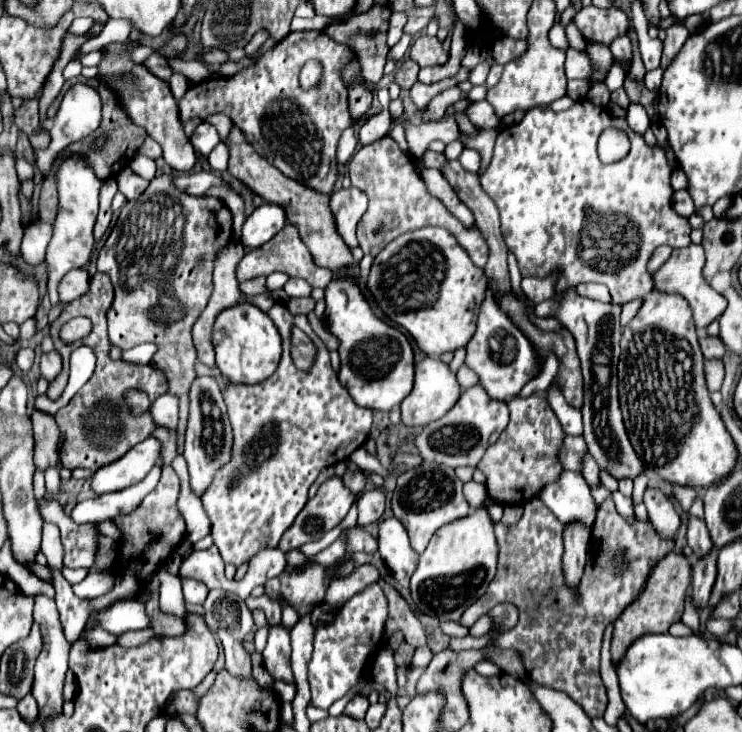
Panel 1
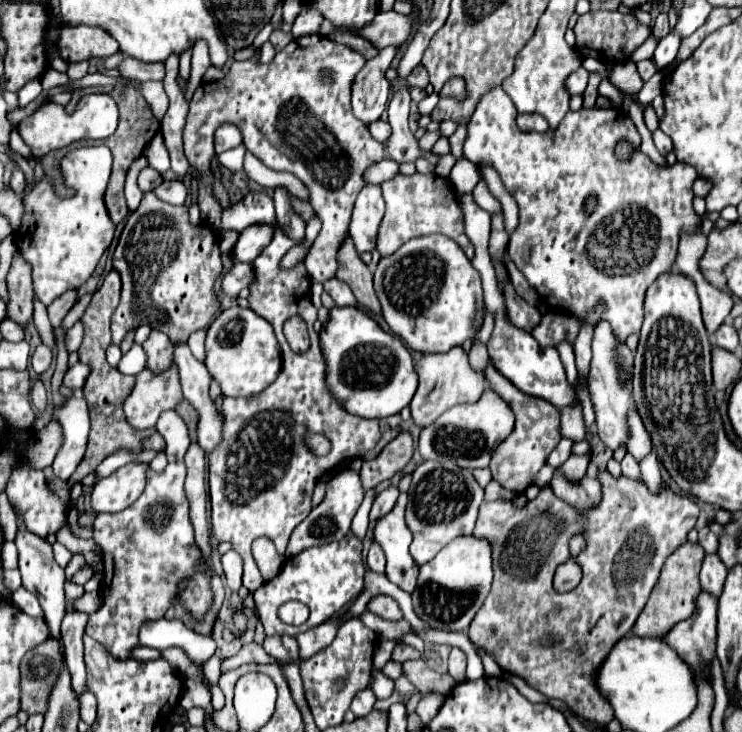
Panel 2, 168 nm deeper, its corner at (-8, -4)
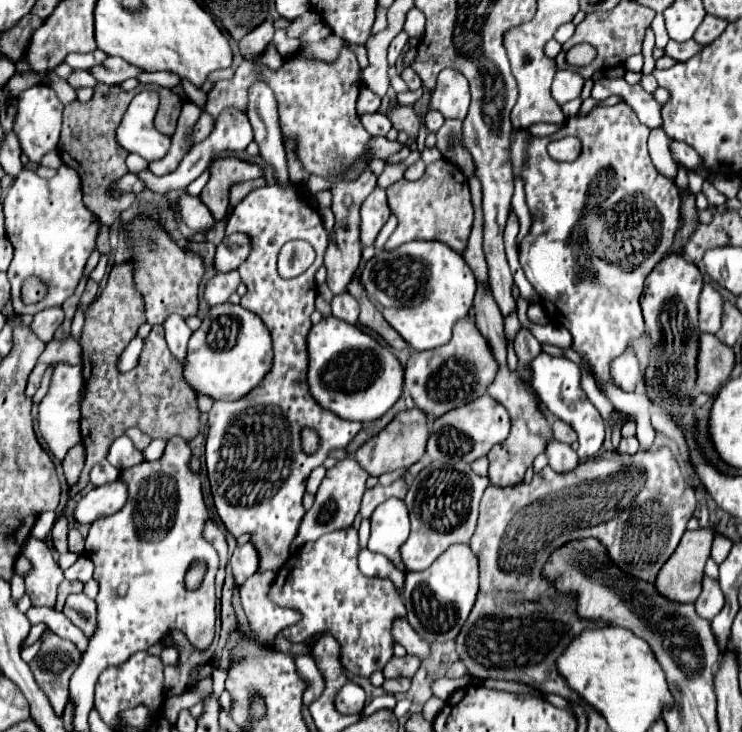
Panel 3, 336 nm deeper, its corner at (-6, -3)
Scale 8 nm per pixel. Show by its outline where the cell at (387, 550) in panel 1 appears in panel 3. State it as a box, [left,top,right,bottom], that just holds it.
[369,499,409,569]

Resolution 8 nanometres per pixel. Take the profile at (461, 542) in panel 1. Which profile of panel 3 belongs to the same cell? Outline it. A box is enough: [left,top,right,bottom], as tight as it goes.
[403,545,479,641]

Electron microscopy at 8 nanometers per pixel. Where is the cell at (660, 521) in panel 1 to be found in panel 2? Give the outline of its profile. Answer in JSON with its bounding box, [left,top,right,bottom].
[641,450,663,490]

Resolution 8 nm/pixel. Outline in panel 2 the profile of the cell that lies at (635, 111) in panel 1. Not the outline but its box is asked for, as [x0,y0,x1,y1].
[653,130,673,156]

